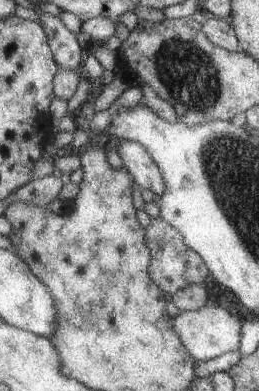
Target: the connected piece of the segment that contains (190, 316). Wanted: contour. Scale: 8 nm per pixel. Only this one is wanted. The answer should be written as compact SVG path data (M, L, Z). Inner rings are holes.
M206 306L196 311L182 311L174 319L174 331L182 337L186 349L189 349L197 361L208 361L230 351L241 351L243 319L238 319L224 307Z

